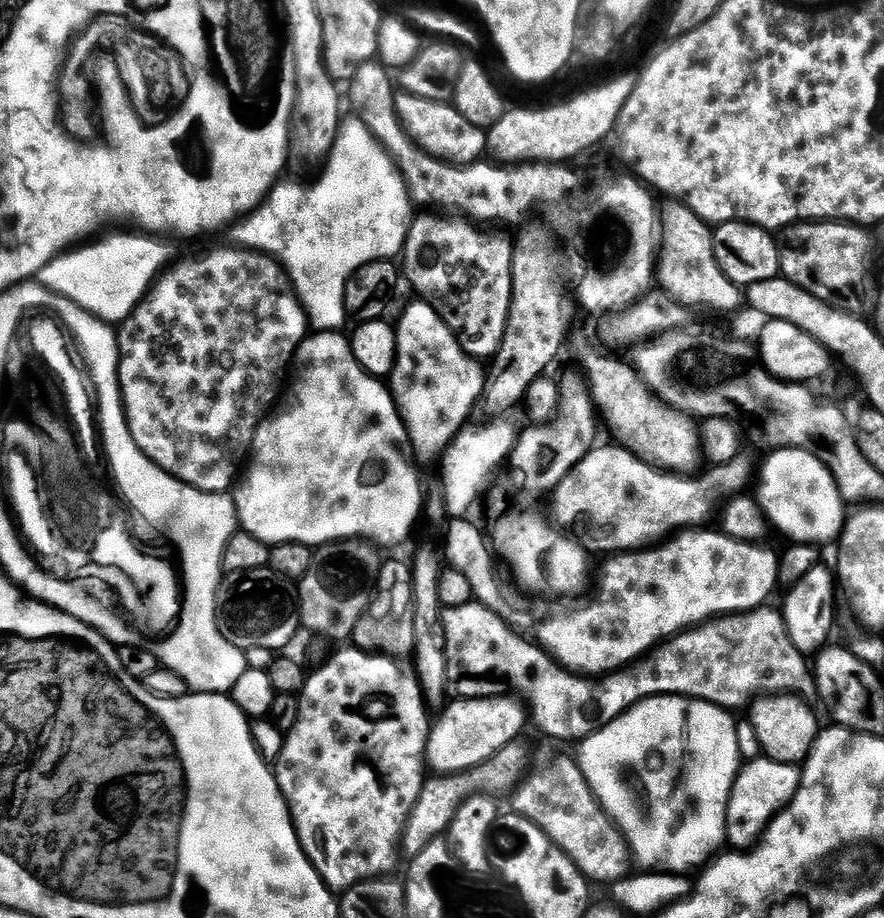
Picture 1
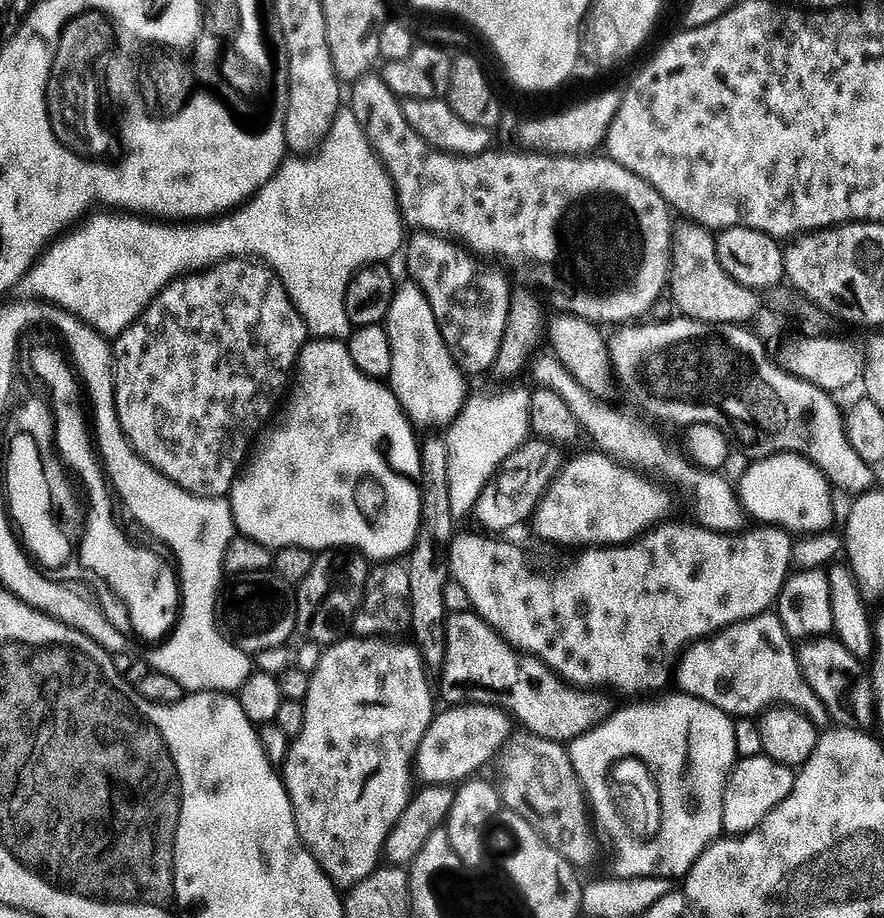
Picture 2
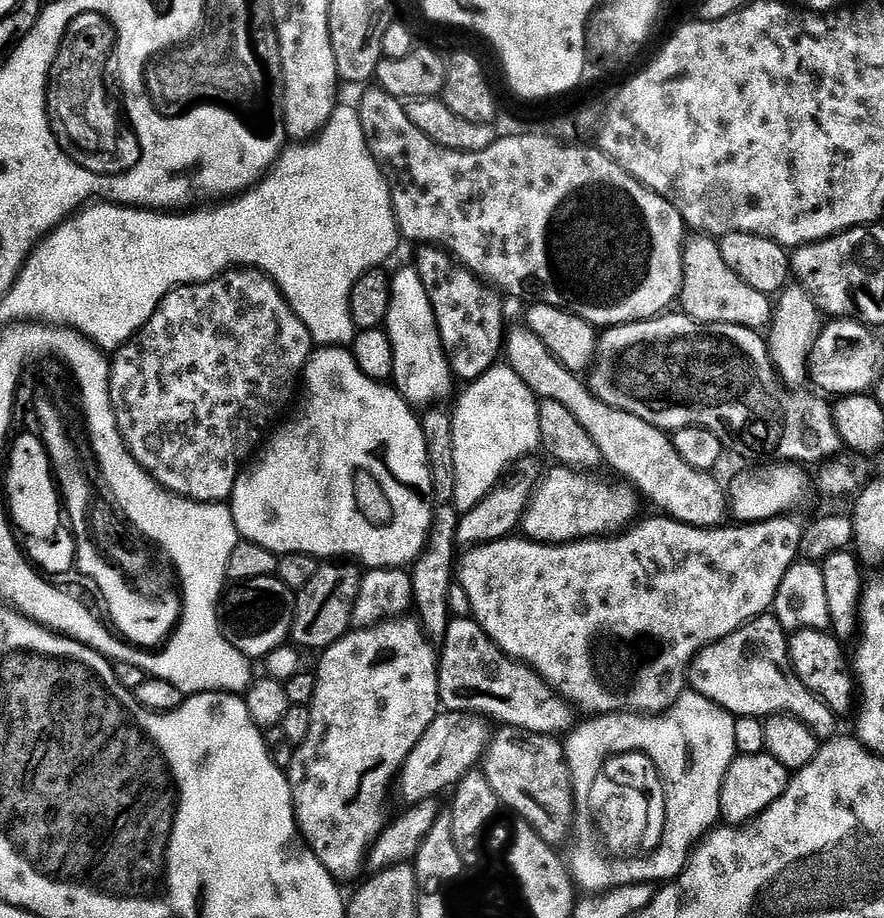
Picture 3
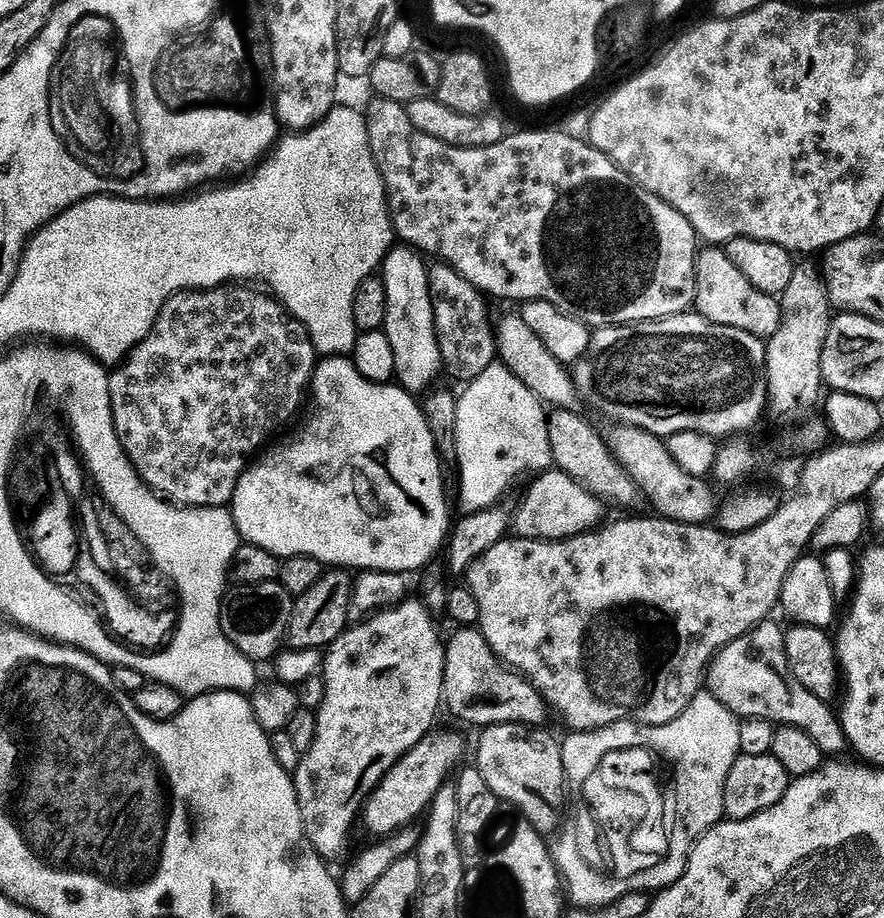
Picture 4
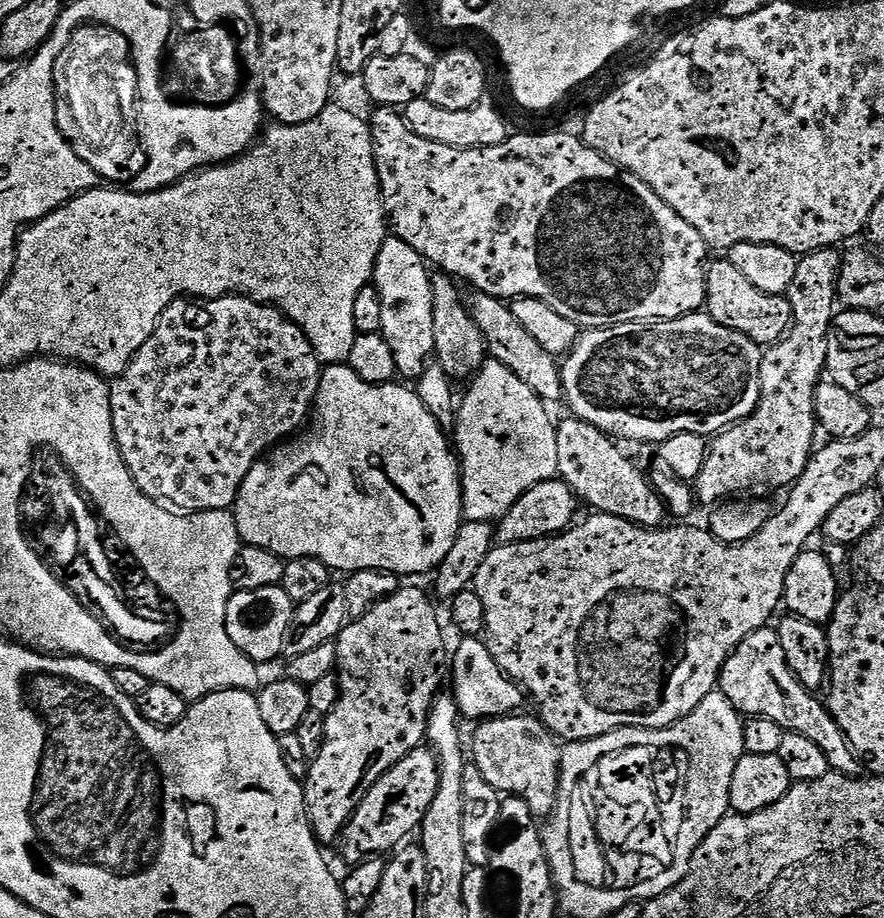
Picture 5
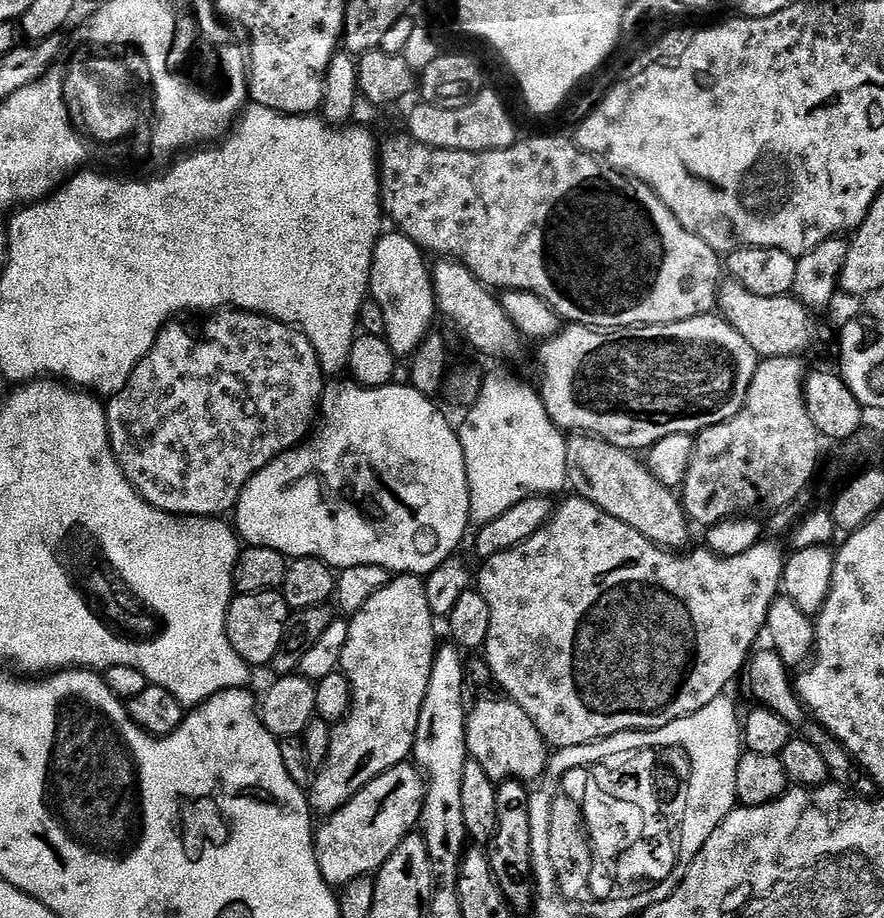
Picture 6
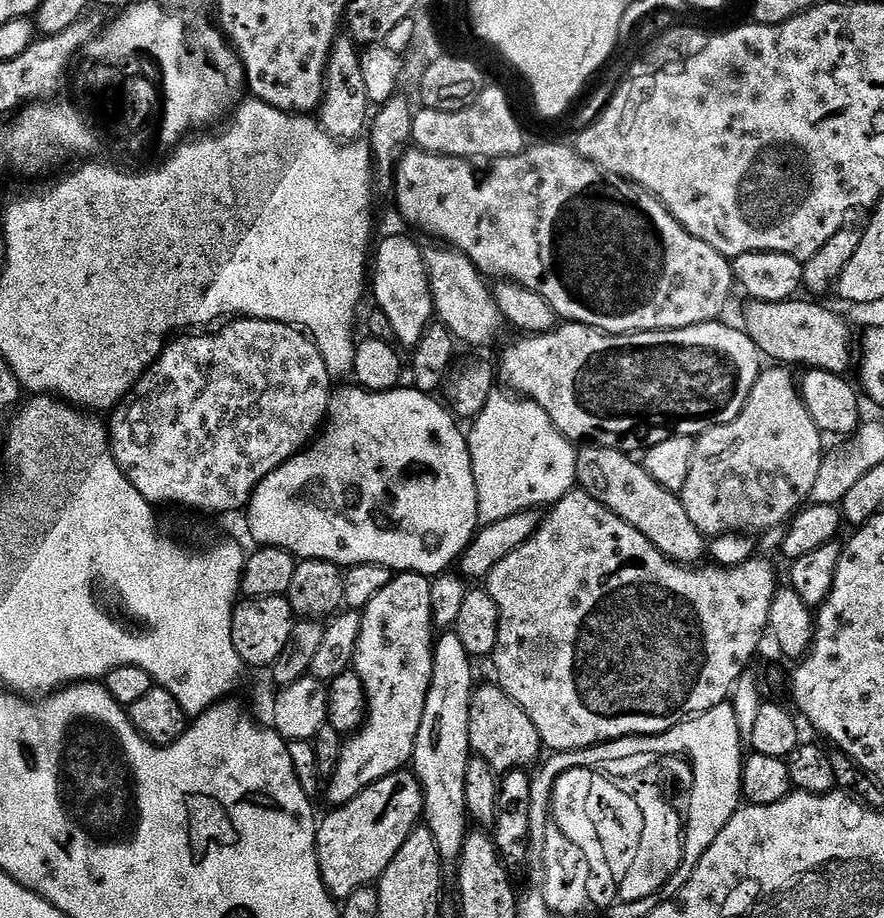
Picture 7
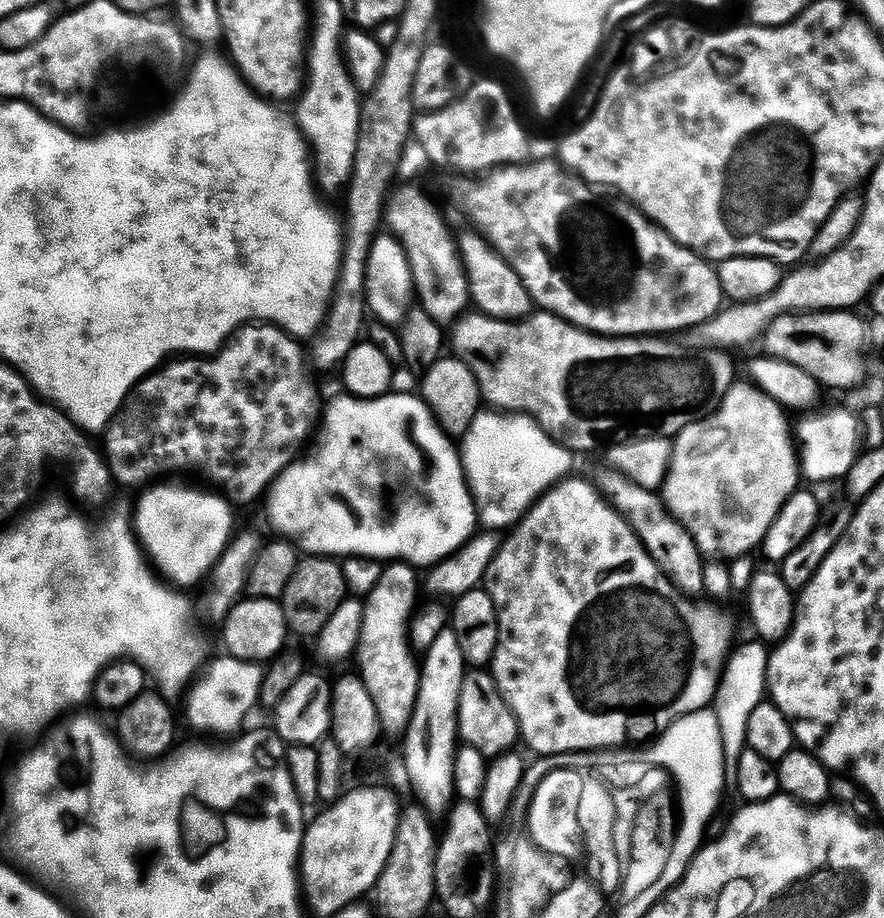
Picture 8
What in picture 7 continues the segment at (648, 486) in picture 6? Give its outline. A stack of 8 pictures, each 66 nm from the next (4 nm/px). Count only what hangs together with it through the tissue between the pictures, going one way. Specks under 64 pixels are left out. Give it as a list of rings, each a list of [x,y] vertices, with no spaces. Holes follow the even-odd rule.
[[[588,442],[577,451],[576,484],[583,492],[590,494],[590,498],[594,498],[602,506],[609,508],[618,518],[622,518],[622,522],[634,526],[634,530],[638,530],[638,534],[645,536],[666,559],[675,560],[676,563],[685,566],[699,565],[706,556],[706,538],[700,533],[698,526],[694,526],[694,522],[690,522],[684,505],[680,503],[679,495],[662,487],[658,482],[654,482],[637,459],[634,461],[628,457],[631,455],[627,451],[621,450],[619,447],[616,447],[617,449],[607,448],[604,444],[607,443]]]

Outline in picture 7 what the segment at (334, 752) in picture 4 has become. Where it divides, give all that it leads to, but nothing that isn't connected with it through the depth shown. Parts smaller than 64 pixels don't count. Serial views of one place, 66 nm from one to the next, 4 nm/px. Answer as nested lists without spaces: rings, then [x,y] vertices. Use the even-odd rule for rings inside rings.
[[[401,572],[393,575],[388,584],[382,586],[382,590],[378,590],[378,594],[374,594],[374,598],[362,609],[352,668],[364,687],[366,715],[358,731],[343,741],[340,757],[336,759],[336,769],[327,781],[329,805],[348,804],[362,790],[366,790],[383,776],[401,771],[402,766],[411,761],[426,694],[432,681],[434,625],[430,606],[431,586],[432,580],[427,576],[420,576],[416,572]]]

